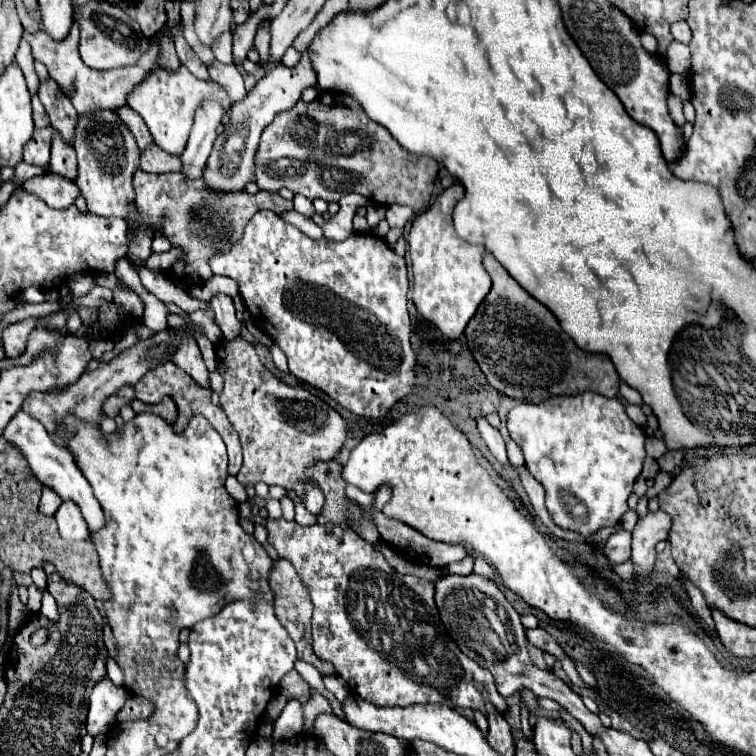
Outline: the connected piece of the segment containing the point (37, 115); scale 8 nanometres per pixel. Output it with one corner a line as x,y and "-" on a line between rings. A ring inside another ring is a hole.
32,95
32,109
34,109
34,125
36,129
42,129
42,127
50,127
50,121
46,119
46,111
40,103
40,99
36,95

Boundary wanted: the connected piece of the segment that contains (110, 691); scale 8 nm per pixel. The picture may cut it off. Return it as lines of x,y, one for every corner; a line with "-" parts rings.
108,677
100,679
90,695
90,711
88,711
88,733
94,737
98,733
108,731
114,725
114,715
126,703
128,691
124,687
116,687

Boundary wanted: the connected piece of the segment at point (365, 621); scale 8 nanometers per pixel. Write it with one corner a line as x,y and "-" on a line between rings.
268,519
266,523
266,529
268,529
268,543
278,551
278,555
282,559
288,559
300,581
304,583
308,595
310,595
310,601
314,605
314,613
312,613
312,647
314,647
314,653
318,655
318,659
322,661
328,661
334,665
336,669
336,675
340,675
348,685
350,685
350,691
354,697
360,697
376,707
394,707
394,705
400,705
400,707
408,707
408,705
416,705
416,703
446,703
448,707
454,707
454,709
480,709
482,713
486,711
484,707
484,699
482,699
482,685
488,687
488,693
490,693
490,701
498,707
500,713
506,711
506,701
504,697
496,691
494,687
494,681
492,681
492,675
490,671
486,671
484,667
480,667
474,659
470,659
468,655
464,655
458,645
450,639
450,635
446,633
442,621
440,621
440,615
438,615
438,609
434,605
434,583
426,581
426,579
420,579
420,577
414,577
414,575
402,575
398,573
396,569
392,569
384,555
378,553
374,547
370,547
368,541
364,541
358,533
354,533
352,529
350,531
342,531
340,527
322,527
322,525
310,525
310,527
302,527
298,525
296,521
286,521
286,519
280,519
280,521
274,521
274,519

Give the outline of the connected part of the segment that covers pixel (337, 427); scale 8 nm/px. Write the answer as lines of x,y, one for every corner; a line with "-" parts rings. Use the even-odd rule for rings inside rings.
222,339
216,343
216,371
224,377
220,405
240,437
244,453
244,463
236,479
242,485
256,485
258,481
264,481
266,485
294,489
306,509
316,515
322,509
324,499
314,485
304,483
304,469
318,459
328,461
336,457
344,445
346,423
328,403
312,395
308,389
302,385
292,387
268,371
256,351
252,359
254,363
248,367
252,385
250,389
244,389
244,349
254,351
254,345
248,341
244,345
244,339

